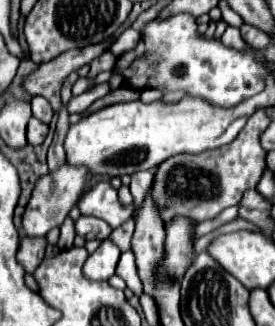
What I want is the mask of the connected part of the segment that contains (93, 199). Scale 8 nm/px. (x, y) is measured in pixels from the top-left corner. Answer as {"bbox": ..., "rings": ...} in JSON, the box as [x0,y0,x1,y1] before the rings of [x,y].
{"bbox":[78,182,134,228],"rings":[[[100,182],[94,188],[86,190],[78,202],[78,208],[86,216],[100,218],[108,222],[108,226],[118,228],[134,214],[134,204],[124,206],[118,200],[118,192],[110,186],[110,182]]]}

